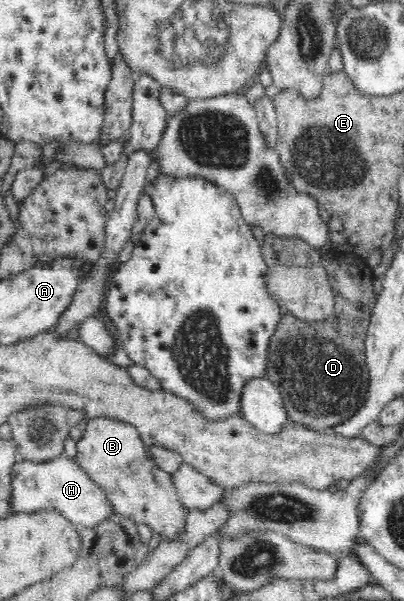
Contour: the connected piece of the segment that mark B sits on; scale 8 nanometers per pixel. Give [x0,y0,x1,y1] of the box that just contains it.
[76,419,187,538]

